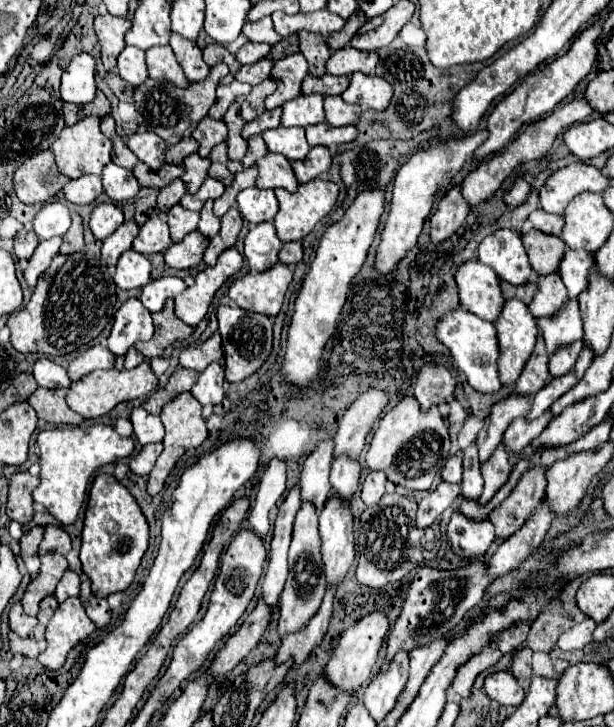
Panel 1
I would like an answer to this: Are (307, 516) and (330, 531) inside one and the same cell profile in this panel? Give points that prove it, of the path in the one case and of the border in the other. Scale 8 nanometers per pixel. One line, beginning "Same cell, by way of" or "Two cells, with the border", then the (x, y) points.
Two cells, with the border (319, 512), (318, 521), (320, 526), (320, 535), (322, 542), (322, 561), (325, 565), (325, 576), (326, 583), (328, 584), (328, 586)

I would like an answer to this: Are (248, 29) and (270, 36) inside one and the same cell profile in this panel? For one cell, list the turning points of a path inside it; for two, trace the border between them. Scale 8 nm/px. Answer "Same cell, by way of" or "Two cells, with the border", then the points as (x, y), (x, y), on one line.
Same cell, by way of (258, 33)

